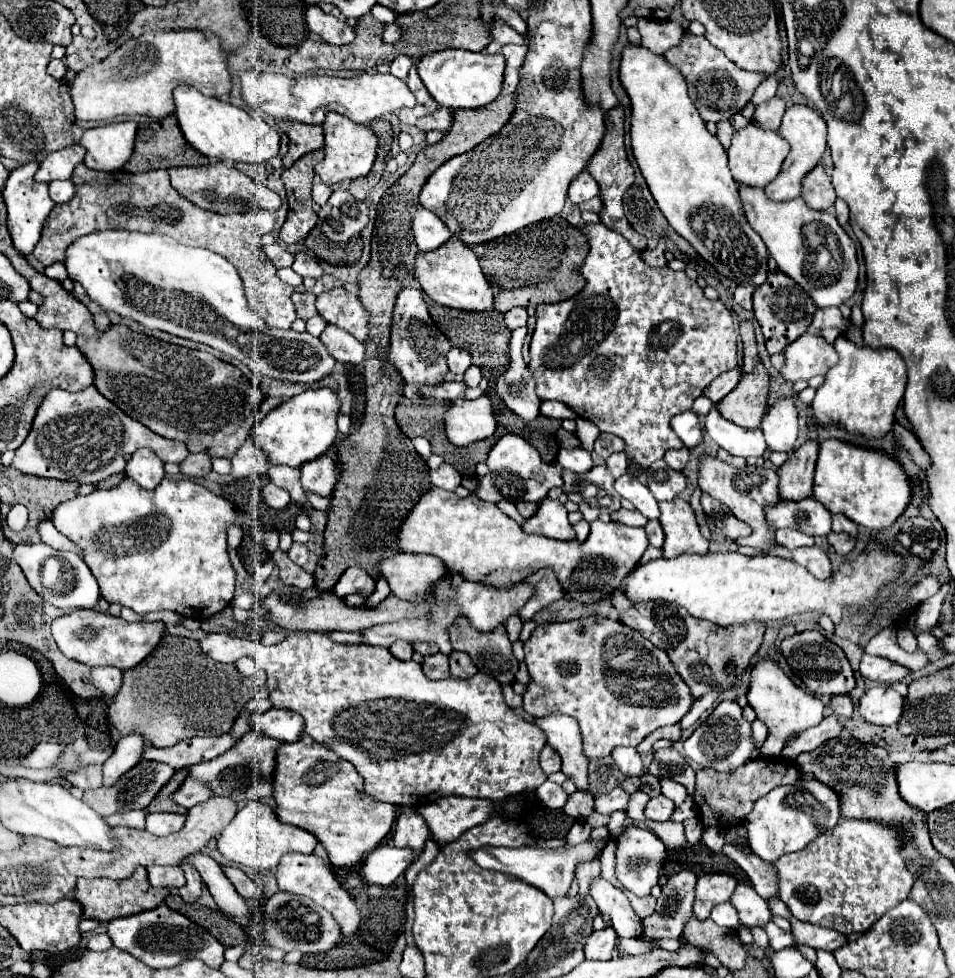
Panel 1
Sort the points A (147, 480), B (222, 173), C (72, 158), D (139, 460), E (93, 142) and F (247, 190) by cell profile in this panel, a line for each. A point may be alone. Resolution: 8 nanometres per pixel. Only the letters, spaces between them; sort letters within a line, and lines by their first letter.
A D
B F
C
E

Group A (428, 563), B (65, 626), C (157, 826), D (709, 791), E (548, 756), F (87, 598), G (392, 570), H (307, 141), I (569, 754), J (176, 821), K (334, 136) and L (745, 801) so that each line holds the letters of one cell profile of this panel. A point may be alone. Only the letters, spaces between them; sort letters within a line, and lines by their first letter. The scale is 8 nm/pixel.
A G
B
C J
D L
E
F
H
I
K

